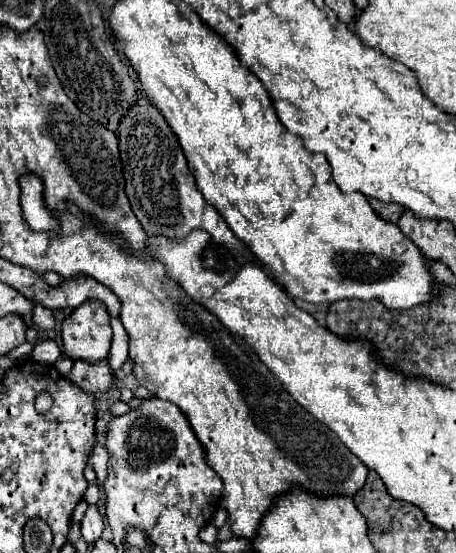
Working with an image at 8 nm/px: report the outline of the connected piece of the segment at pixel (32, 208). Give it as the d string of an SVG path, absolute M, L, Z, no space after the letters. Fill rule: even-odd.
M24 175L20 179L20 187L22 187L22 197L20 197L22 213L30 229L60 233L60 223L44 207L44 195L42 195L44 187L40 179L36 175Z

